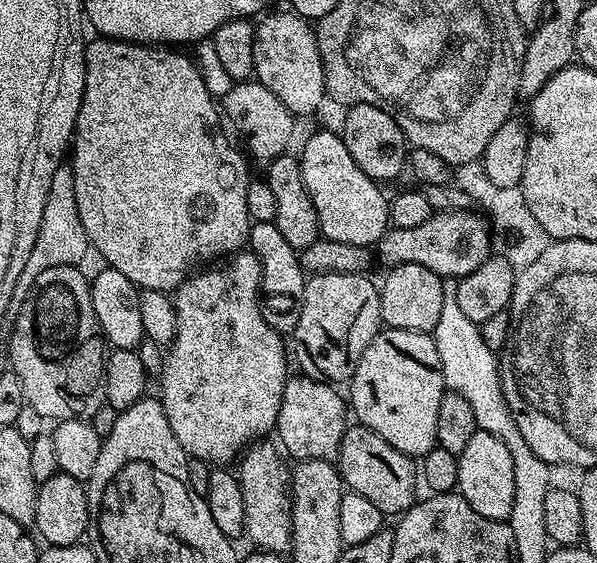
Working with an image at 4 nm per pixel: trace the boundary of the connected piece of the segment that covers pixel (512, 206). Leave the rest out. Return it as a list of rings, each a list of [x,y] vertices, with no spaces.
[[[480,160],[460,164],[455,171],[455,183],[471,196],[476,206],[481,205],[486,210],[483,211],[488,215],[492,228],[497,233],[499,231],[505,234],[501,254],[510,261],[514,270],[520,271],[531,265],[553,242],[547,231],[543,229],[543,225],[532,216],[531,209],[527,208],[521,187],[493,185]]]

